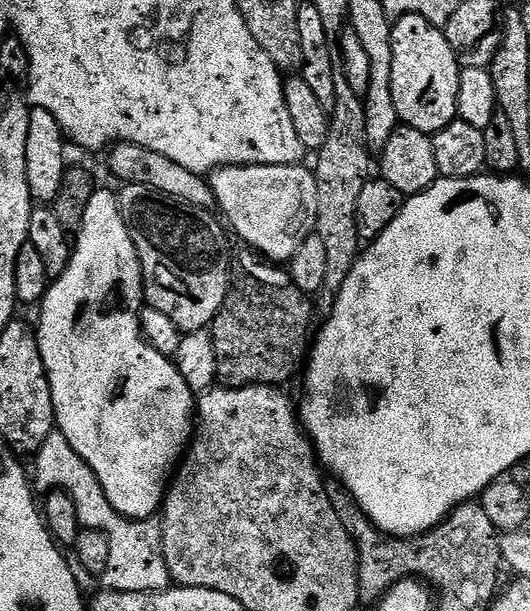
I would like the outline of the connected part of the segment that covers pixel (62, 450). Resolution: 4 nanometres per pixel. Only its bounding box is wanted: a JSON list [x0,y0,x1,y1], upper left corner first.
[34,431,170,591]

